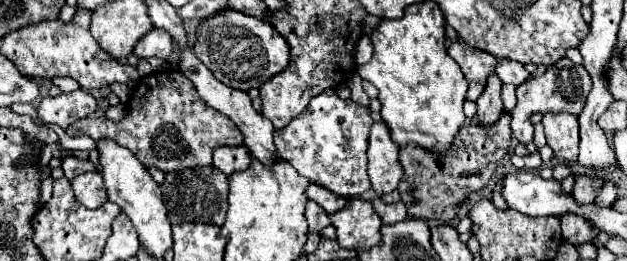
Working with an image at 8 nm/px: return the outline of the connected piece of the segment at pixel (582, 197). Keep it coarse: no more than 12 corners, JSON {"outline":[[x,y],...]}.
{"outline":[[578,176],[572,196],[580,206],[592,204],[602,178]]}

